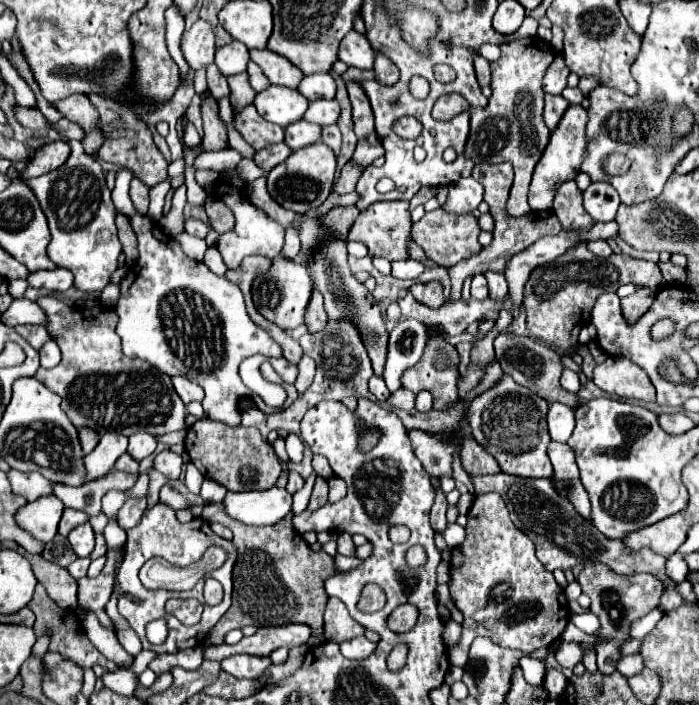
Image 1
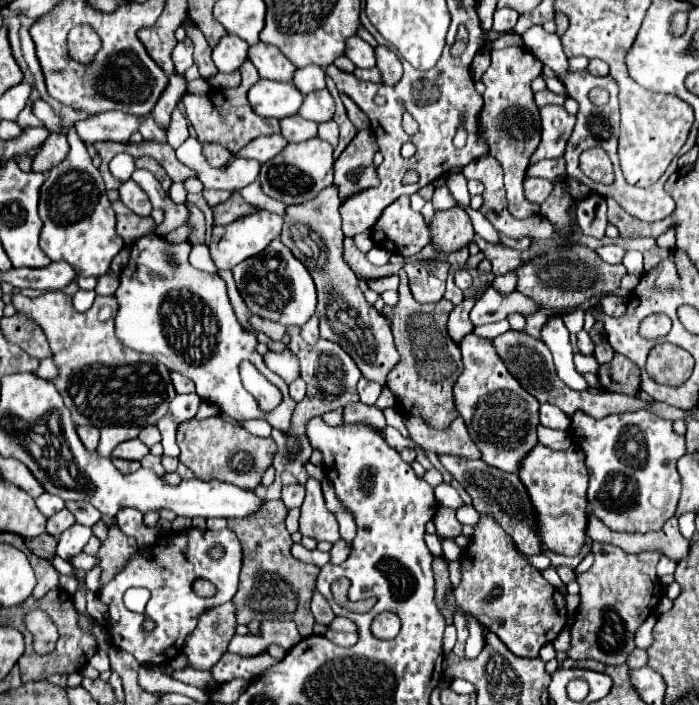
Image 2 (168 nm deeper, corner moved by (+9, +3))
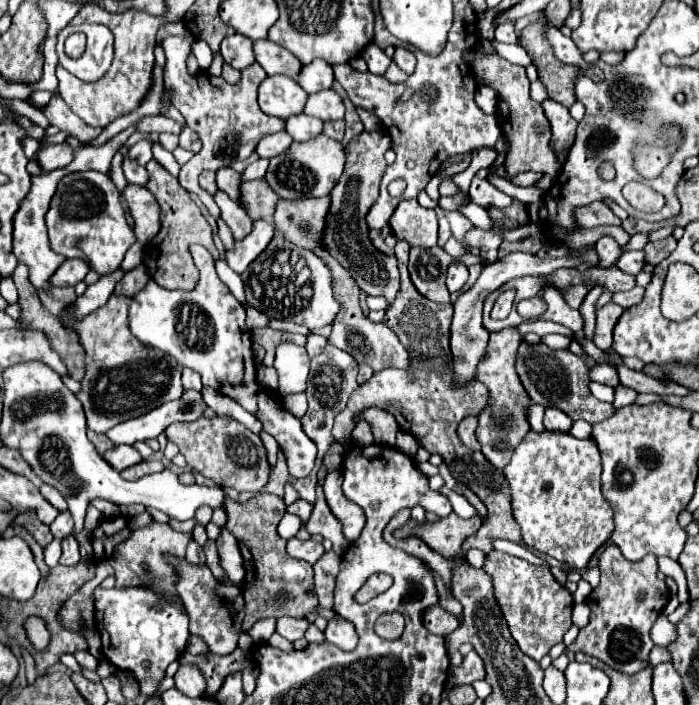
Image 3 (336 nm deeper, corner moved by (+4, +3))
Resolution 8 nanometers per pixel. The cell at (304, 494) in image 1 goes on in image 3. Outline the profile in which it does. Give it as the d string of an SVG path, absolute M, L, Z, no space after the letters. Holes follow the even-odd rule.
M286 513L278 525L278 535L282 539L292 539L296 533L298 533L298 527L300 527L300 521L298 517L292 517L292 513Z

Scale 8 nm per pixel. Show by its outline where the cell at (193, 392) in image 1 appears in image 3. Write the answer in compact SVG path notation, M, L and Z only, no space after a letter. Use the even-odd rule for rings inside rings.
M182 369L182 383L186 389L202 389L202 381L200 381L200 373L192 371L192 369Z

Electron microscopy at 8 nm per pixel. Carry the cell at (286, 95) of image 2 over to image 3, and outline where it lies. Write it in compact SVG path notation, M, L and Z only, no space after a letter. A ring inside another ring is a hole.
M284 75L266 77L258 91L260 109L280 119L300 115L306 105L306 99L308 99L308 93L294 79Z

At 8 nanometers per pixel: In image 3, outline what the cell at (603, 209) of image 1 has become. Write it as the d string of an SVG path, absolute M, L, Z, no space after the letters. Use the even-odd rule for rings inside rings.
M602 237L596 243L596 253L598 253L598 267L608 269L608 267L616 265L616 261L622 255L622 249L612 237Z

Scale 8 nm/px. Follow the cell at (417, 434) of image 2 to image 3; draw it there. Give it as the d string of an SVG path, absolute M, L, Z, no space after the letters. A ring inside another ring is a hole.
M466 417L466 419L460 423L460 427L458 427L458 437L460 437L462 443L464 443L468 449L472 449L472 451L480 451L480 443L478 443L478 439L476 439L476 435L474 435L476 427L478 427L478 419L476 419L476 417Z

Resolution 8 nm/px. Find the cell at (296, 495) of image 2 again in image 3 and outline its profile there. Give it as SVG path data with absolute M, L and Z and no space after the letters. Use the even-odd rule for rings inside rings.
M298 499L298 501L294 501L294 503L288 507L288 513L292 513L292 515L300 517L302 527L304 527L304 525L306 525L306 521L308 521L308 517L312 515L312 505L310 505L308 501L304 501L304 499Z

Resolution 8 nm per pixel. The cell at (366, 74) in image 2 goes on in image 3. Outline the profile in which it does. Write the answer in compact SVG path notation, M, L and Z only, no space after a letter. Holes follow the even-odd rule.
M392 63L392 65L388 67L388 71L384 73L384 77L386 77L388 81L392 81L392 83L404 83L404 81L408 79L408 75L406 75L396 63Z

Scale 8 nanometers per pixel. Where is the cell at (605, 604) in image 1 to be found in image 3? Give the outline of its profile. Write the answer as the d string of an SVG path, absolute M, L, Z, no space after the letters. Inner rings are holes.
M606 545L600 555L600 585L588 597L588 605L592 609L590 623L580 629L572 649L592 655L626 675L634 675L636 671L648 667L648 653L654 647L650 629L670 599L668 585L660 581L656 573L656 557L648 555L642 561L632 563L620 553L616 545ZM640 593L646 593L644 601L638 601L636 595Z

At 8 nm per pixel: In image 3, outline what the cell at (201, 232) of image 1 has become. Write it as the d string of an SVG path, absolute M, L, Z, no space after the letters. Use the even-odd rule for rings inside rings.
M128 155L122 161L122 171L128 183L136 183L136 185L146 185L148 181L148 173L144 167L136 165L136 161L128 161Z

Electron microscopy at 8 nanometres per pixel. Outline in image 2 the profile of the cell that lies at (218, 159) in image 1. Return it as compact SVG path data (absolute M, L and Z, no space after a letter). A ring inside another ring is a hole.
M269 135L269 137L257 137L251 141L247 147L243 147L235 157L245 157L245 159L255 159L259 163L265 163L273 159L275 155L281 153L281 149L287 145L283 135Z

